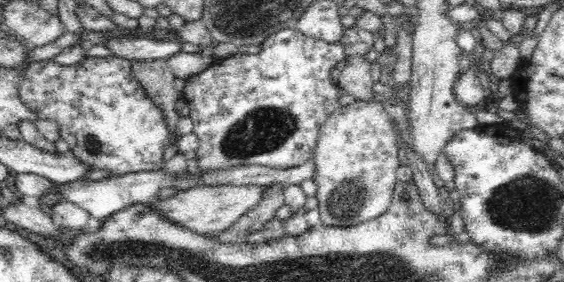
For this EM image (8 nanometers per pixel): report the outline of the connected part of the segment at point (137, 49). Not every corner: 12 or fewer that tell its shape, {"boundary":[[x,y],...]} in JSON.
{"boundary":[[112,38],[102,44],[129,61],[163,61],[181,41]]}

